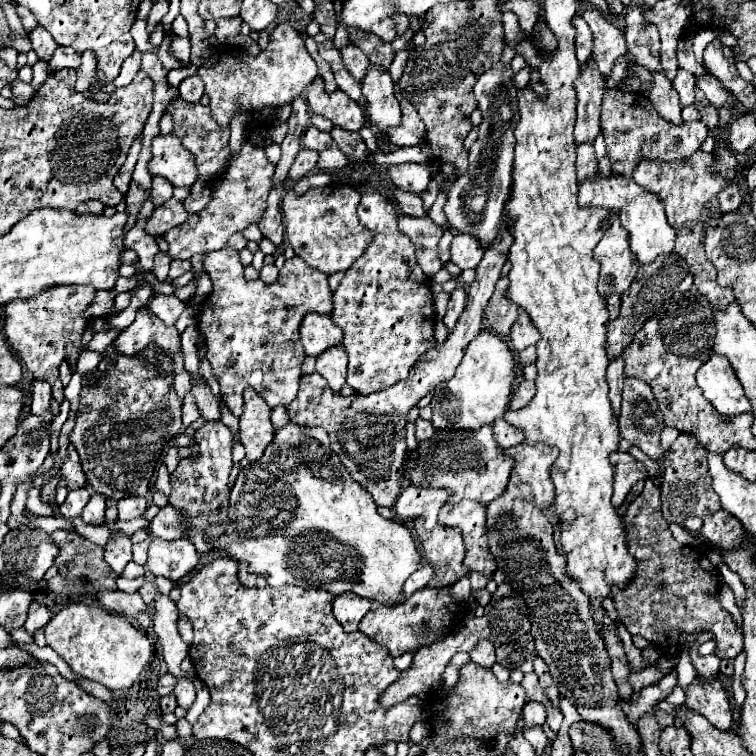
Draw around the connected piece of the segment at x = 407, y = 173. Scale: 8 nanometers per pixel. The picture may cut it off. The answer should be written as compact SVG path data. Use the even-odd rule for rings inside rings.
M404 162L404 164L390 166L388 176L398 188L410 190L414 194L422 194L430 182L430 168L428 168L428 164Z

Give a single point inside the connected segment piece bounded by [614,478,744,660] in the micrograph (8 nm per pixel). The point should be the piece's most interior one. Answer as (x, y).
(674, 597)

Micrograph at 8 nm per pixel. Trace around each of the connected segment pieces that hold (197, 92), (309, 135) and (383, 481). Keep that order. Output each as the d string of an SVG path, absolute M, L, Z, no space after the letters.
M188 76L186 80L180 82L178 90L180 90L180 98L186 102L200 102L200 98L204 96L204 84L200 76Z
M310 126L302 138L306 148L312 148L318 152L318 168L326 170L326 172L338 172L344 170L352 164L352 160L348 160L344 156L344 152L338 148L338 144L332 140L330 132L322 132L314 126Z
M506 208L502 210L500 228L498 228L496 240L492 242L492 248L482 258L482 264L476 268L476 280L470 284L468 292L468 304L464 314L460 316L454 332L448 334L448 340L444 344L436 344L432 352L426 352L412 368L406 380L400 384L374 392L370 396L340 396L332 392L328 382L318 374L304 374L300 378L300 392L296 400L286 408L288 416L298 426L320 426L330 436L330 448L340 456L340 462L346 466L346 470L354 476L354 480L372 494L374 502L378 506L394 506L396 498L402 492L402 480L404 480L404 460L406 460L406 416L412 406L418 404L430 390L434 390L438 384L448 382L454 376L456 366L460 364L466 346L470 340L476 338L482 326L482 314L484 308L494 292L494 284L500 278L502 266L508 260L508 250L512 244L510 234L510 220L506 214Z

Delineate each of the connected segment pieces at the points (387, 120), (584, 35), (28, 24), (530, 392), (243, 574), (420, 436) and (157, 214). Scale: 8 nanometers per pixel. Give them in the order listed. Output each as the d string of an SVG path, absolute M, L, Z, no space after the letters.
M370 66L362 80L362 94L366 100L368 120L384 136L390 128L400 126L400 104L394 96L394 82L388 72L380 72L380 68Z
M575 15L573 24L576 29L575 51L580 64L584 64L592 54L592 32L581 16Z
M16 6L16 12L18 12L18 16L20 16L20 20L22 20L22 24L24 24L24 28L26 28L26 32L32 32L34 30L34 26L38 26L38 22L36 22L36 18L26 10L26 8L22 8L22 6Z
M524 380L524 382L516 388L516 394L514 394L514 400L512 400L510 408L512 408L512 410L524 408L524 406L534 398L534 392L536 392L536 386L534 386L530 380Z
M240 566L238 576L240 576L240 582L242 582L244 586L256 586L256 588L260 588L260 586L264 588L264 586L266 586L266 580L264 580L262 576L256 576L256 574L248 572L246 566Z
M418 418L414 424L416 424L416 440L418 442L426 442L426 440L430 440L434 436L434 428L432 428L432 424L428 420Z
M172 198L164 206L154 210L150 220L146 222L146 232L152 236L162 236L176 224L182 224L186 218L188 218L188 212L186 212L184 204L178 202L176 198Z

